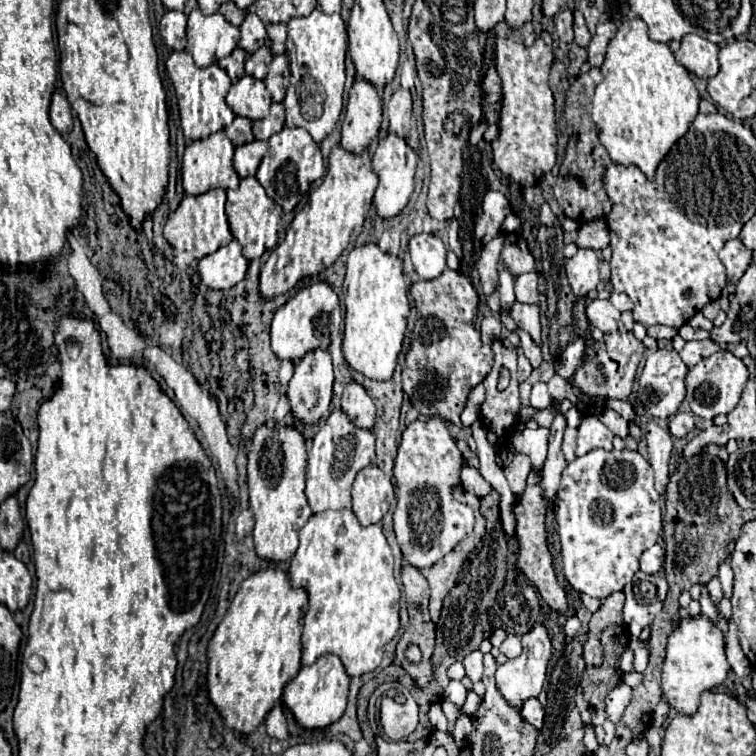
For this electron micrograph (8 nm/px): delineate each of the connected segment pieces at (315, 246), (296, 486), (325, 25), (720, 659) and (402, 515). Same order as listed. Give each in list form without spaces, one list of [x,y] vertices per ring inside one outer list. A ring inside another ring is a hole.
[[[335,147],[329,155],[329,167],[323,183],[309,195],[307,205],[295,215],[283,243],[269,255],[261,267],[259,295],[261,299],[275,299],[291,291],[303,277],[311,277],[331,267],[337,257],[357,239],[363,229],[365,215],[371,207],[377,189],[377,175],[363,165],[361,155],[347,153]]]
[[[261,425],[247,453],[247,479],[249,479],[249,507],[253,511],[255,529],[255,553],[265,561],[287,561],[295,555],[299,543],[299,529],[311,517],[309,503],[305,499],[305,471],[307,449],[305,439],[295,427],[267,429]]]
[[[315,9],[307,17],[289,21],[287,35],[287,59],[291,69],[291,85],[283,99],[289,127],[303,127],[311,133],[315,143],[321,143],[337,125],[343,109],[343,93],[346,80],[345,59],[348,36],[346,24],[339,13],[325,15]],[[311,77],[315,81],[311,81]]]
[[[705,615],[683,619],[669,635],[661,683],[663,695],[667,697],[671,709],[681,715],[693,715],[697,711],[701,693],[723,683],[729,669],[731,667],[725,657],[725,639],[721,631]]]
[[[441,415],[431,419],[415,419],[403,431],[399,451],[393,465],[397,507],[393,513],[393,529],[399,547],[409,563],[419,571],[427,571],[445,557],[459,541],[473,531],[473,509],[453,499],[451,491],[459,483],[461,451],[449,435],[447,421]]]

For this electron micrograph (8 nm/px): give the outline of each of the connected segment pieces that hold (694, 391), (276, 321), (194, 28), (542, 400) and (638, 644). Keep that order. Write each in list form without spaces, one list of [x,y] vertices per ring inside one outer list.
[[[717,351],[715,355],[697,363],[687,373],[685,385],[687,385],[687,401],[691,411],[703,419],[713,419],[715,415],[731,413],[739,403],[747,379],[749,379],[749,371],[741,359],[737,359],[729,351]]]
[[[315,283],[311,287],[301,289],[287,301],[273,317],[271,323],[271,349],[279,361],[299,361],[309,351],[327,349],[331,345],[331,327],[339,327],[341,309],[339,299],[331,285]]]
[[[193,9],[187,19],[187,41],[195,65],[209,67],[231,55],[239,41],[239,29],[221,13],[203,15],[199,9]]]
[[[544,382],[536,383],[531,390],[530,405],[536,409],[544,409],[551,405],[552,400]]]
[[[631,639],[629,649],[631,649],[633,655],[635,655],[635,671],[645,671],[647,661],[649,661],[649,645],[647,645],[647,641]]]

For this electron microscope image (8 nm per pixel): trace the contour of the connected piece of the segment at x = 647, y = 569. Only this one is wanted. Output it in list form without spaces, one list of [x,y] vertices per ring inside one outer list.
[[[653,545],[651,549],[647,549],[641,555],[641,571],[643,573],[659,573],[659,569],[663,567],[663,555],[665,555],[665,549],[661,545]]]

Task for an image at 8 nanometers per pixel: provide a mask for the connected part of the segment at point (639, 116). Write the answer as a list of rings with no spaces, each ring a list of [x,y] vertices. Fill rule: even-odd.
[[[641,19],[623,21],[617,35],[609,41],[605,63],[601,65],[603,81],[593,97],[593,121],[599,129],[599,141],[605,145],[613,163],[639,167],[649,181],[653,181],[657,165],[671,151],[671,147],[687,133],[689,125],[699,113],[699,93],[689,77],[689,71],[677,65],[669,45],[649,39],[647,25]]]

